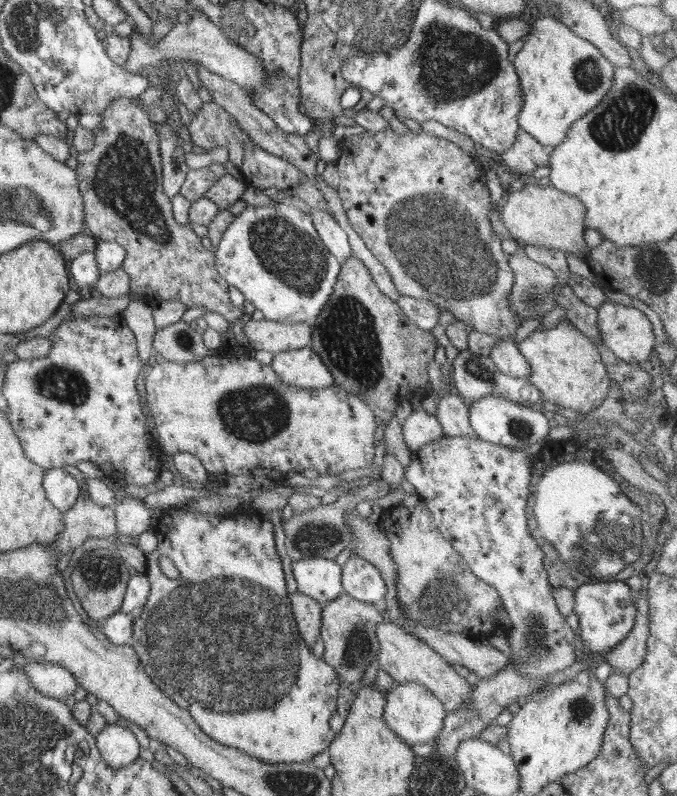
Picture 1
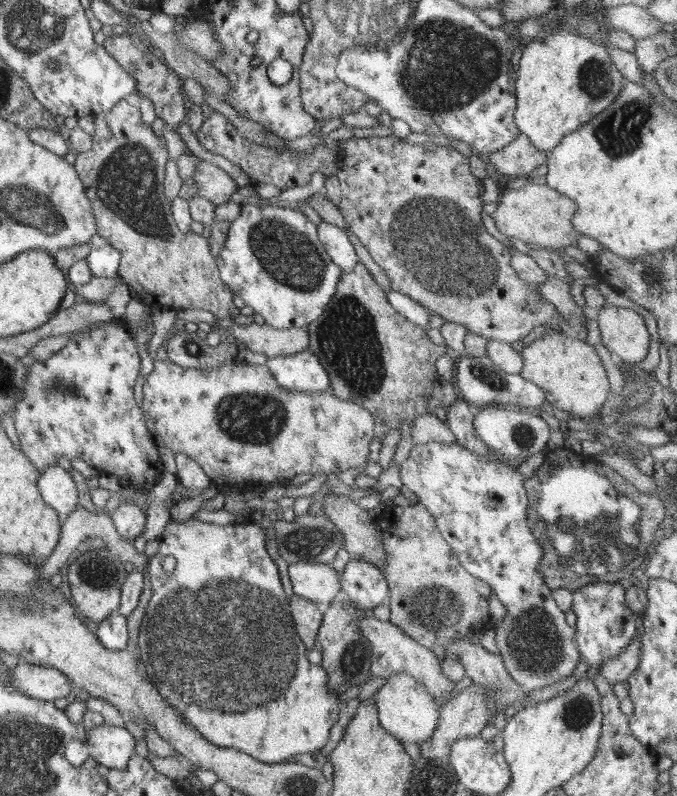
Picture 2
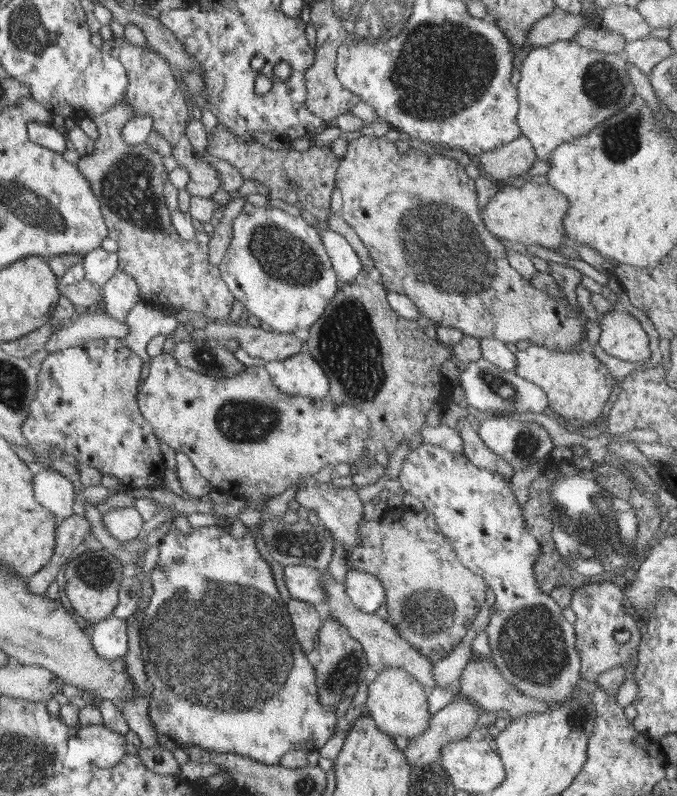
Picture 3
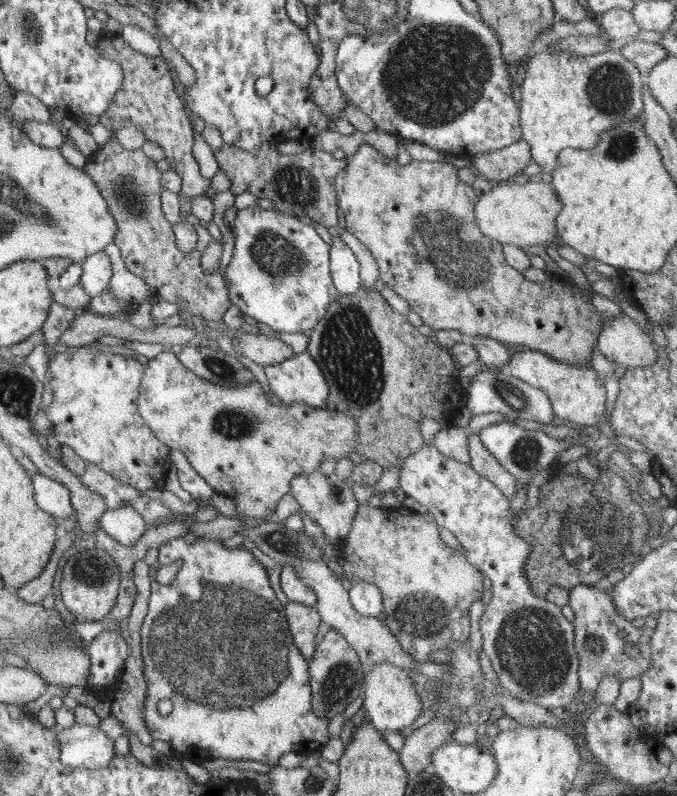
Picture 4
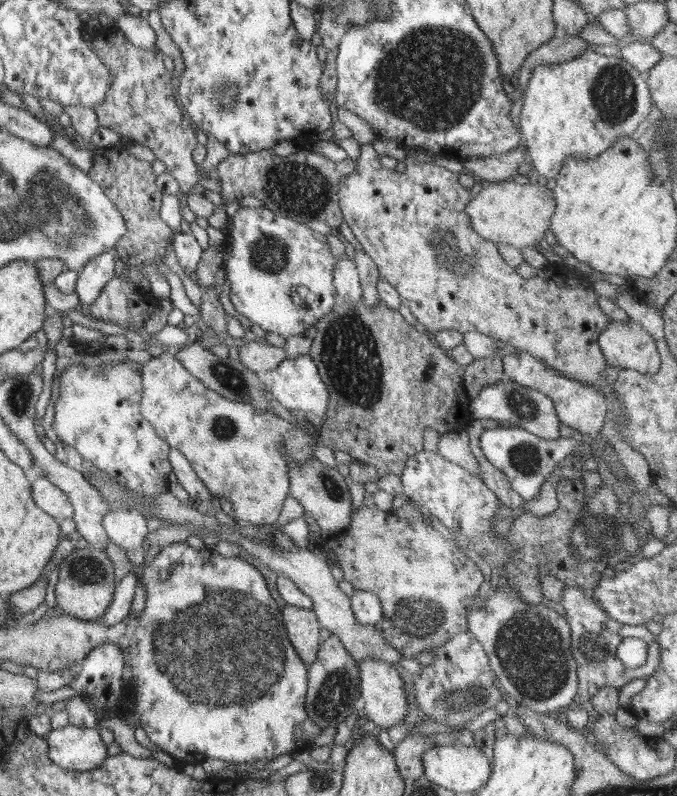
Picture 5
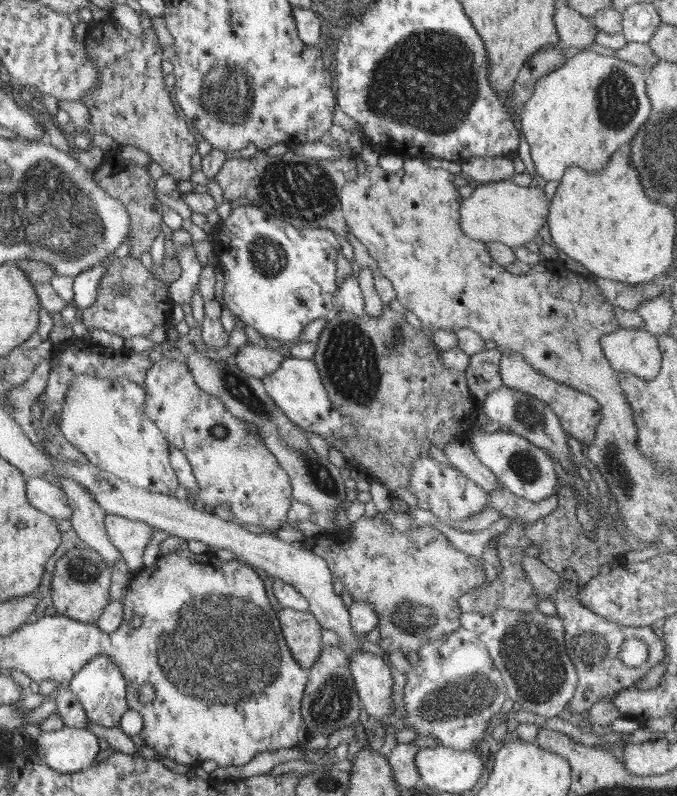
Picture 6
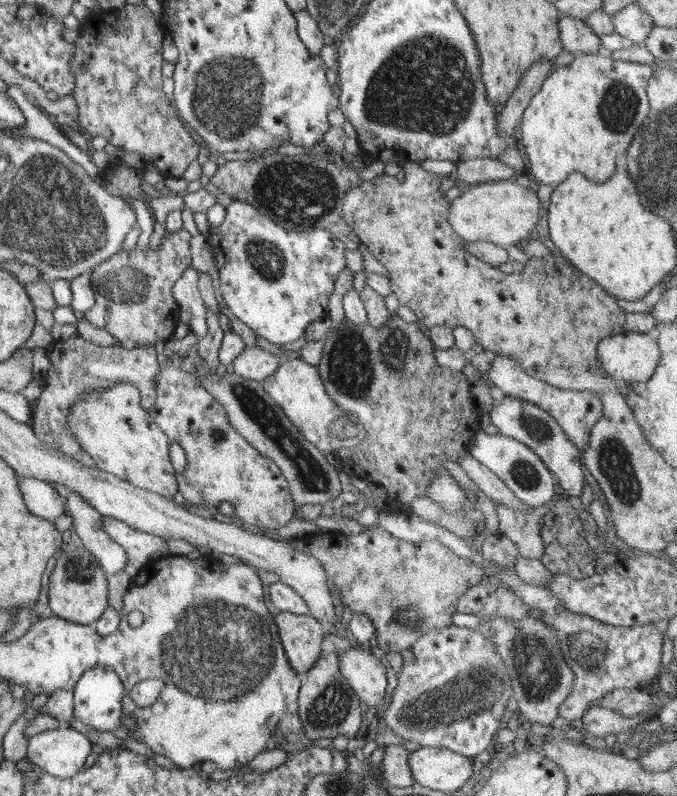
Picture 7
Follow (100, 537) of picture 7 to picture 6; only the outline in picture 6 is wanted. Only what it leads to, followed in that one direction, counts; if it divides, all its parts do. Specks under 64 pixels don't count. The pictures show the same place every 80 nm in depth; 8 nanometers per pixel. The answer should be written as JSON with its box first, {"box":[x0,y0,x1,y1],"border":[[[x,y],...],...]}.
{"box":[59,477,123,568],"border":[[[60,477],[59,481],[74,509],[74,514],[70,518],[72,529],[86,543],[87,548],[94,549],[94,552],[98,552],[110,568],[114,568],[114,564],[123,556],[112,545],[105,530],[107,515],[105,510],[96,502],[90,491],[77,480]]]}

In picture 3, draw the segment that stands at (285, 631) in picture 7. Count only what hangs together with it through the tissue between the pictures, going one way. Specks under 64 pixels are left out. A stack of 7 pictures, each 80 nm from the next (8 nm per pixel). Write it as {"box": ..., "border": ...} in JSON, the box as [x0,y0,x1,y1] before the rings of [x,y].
{"box":[287,598,323,654],"border":[[[294,598],[288,602],[287,612],[300,646],[306,654],[310,653],[314,649],[314,639],[323,625],[320,614],[314,605]]]}

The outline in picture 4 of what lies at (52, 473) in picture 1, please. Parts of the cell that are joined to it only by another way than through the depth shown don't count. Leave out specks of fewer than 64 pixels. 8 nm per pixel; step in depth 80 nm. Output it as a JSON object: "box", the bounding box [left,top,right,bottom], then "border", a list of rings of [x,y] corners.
{"box":[31,472,75,520],"border":[[[40,472],[34,474],[31,480],[34,482],[35,500],[41,509],[61,520],[72,516],[75,507],[71,503],[71,491],[67,485]]]}

